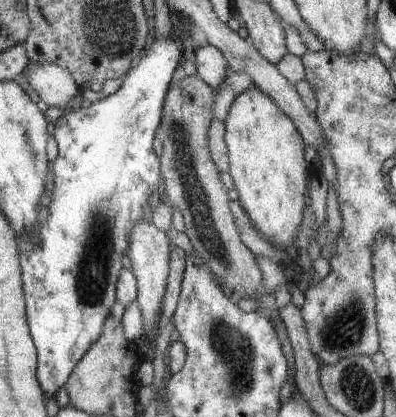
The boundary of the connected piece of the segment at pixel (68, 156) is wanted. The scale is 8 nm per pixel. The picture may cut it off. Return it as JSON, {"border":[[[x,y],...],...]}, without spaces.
{"border":[[[169,36],[167,39],[160,41],[150,40],[144,54],[137,64],[133,66],[127,78],[123,82],[120,90],[113,95],[107,96],[104,100],[97,103],[86,103],[77,110],[66,110],[55,124],[54,140],[58,144],[58,155],[54,162],[50,162],[50,168],[54,172],[54,190],[48,202],[49,216],[46,224],[37,223],[32,231],[25,231],[22,235],[18,235],[19,259],[22,266],[22,280],[24,280],[24,296],[26,296],[26,306],[28,326],[30,326],[30,336],[34,340],[34,346],[38,350],[38,370],[36,370],[36,378],[40,382],[42,392],[46,392],[44,396],[55,398],[56,393],[62,386],[65,386],[69,379],[70,373],[74,367],[80,362],[80,359],[86,354],[86,351],[98,340],[102,332],[102,325],[105,318],[111,314],[111,306],[116,301],[115,286],[118,278],[118,273],[123,267],[121,260],[122,254],[127,254],[129,249],[129,232],[138,221],[144,219],[142,206],[148,202],[150,194],[154,192],[162,194],[163,176],[160,170],[160,161],[152,150],[152,140],[159,134],[159,124],[161,123],[162,104],[165,102],[168,86],[171,84],[174,70],[181,64],[182,49],[188,49],[188,45],[182,42],[178,36]]]}

